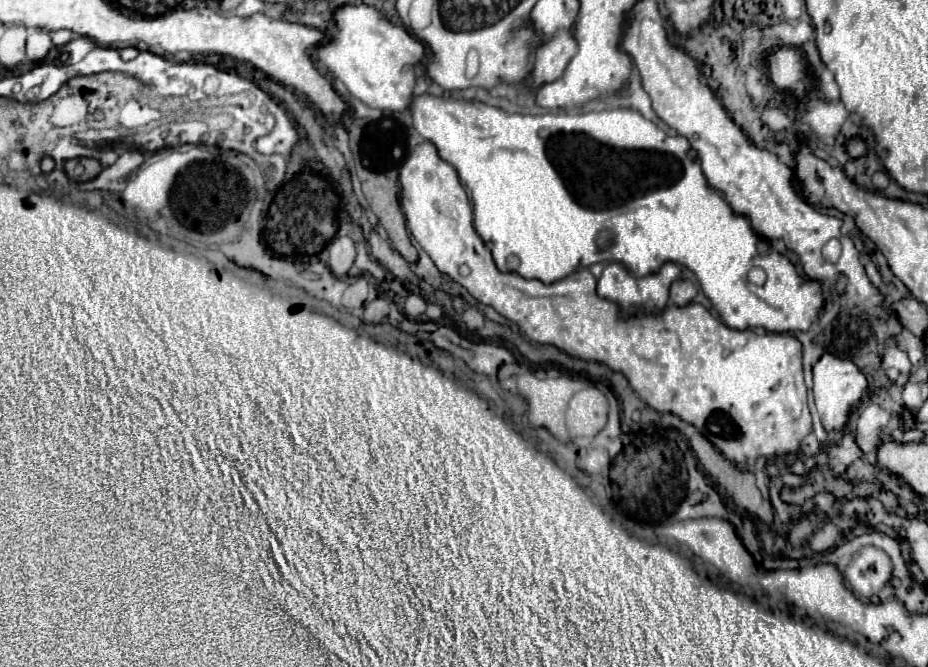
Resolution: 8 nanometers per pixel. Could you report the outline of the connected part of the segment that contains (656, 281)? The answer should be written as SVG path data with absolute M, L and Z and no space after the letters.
M667 262L663 264L663 268L657 272L657 274L649 274L649 276L633 276L623 264L609 264L601 278L599 278L599 296L611 300L611 302L617 302L621 308L647 308L647 312L659 312L667 306L667 300L669 300L669 286L673 280L677 280L681 276L681 270L677 264L673 262Z

